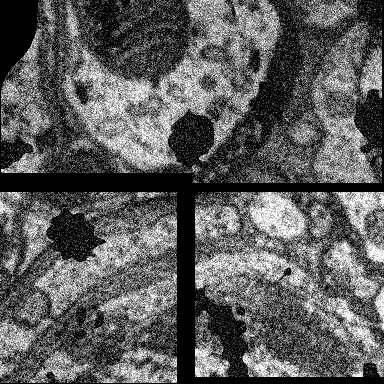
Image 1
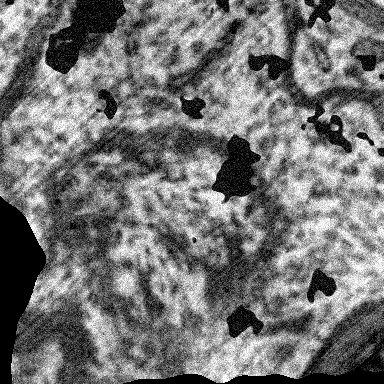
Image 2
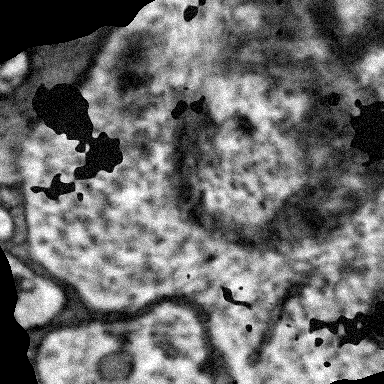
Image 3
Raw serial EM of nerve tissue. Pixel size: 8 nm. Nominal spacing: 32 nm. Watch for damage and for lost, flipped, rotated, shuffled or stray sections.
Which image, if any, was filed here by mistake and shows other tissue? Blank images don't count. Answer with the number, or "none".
1

